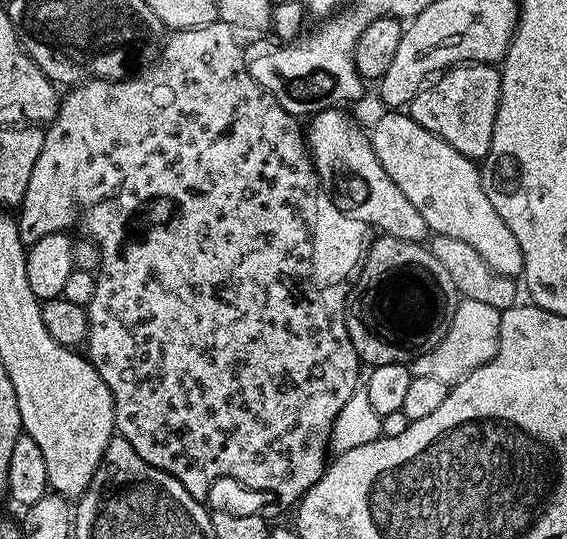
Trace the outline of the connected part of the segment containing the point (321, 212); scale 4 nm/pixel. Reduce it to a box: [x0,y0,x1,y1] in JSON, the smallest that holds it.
[16,22,373,506]

